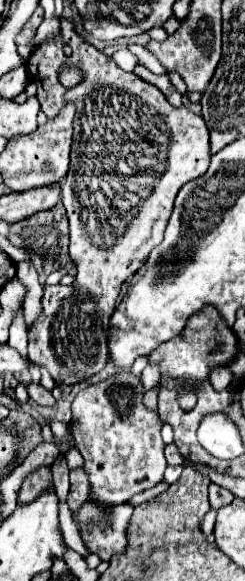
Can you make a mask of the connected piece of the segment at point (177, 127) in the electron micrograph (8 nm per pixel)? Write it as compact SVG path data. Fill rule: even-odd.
M62 19L60 33L60 39L50 38L48 43L40 43L27 60L26 67L28 77L37 85L40 108L49 119L58 115L66 101L76 103L74 143L70 171L62 181L62 201L70 221L70 257L76 261L78 273L70 287L44 287L42 313L28 327L28 359L48 369L56 383L74 385L100 373L108 363L108 323L116 309L120 287L146 263L148 253L162 241L180 187L206 173L210 165L210 143L206 123L200 115L182 113L168 103L158 87L142 81L134 73L122 71L112 57L106 57L94 45L84 41L75 31L73 22ZM66 44L72 48L72 57L68 61L84 71L84 81L68 91L58 81L59 66L66 63L63 51Z

